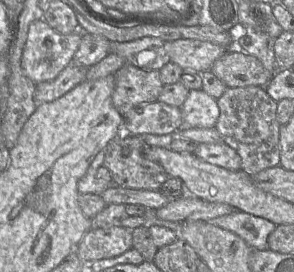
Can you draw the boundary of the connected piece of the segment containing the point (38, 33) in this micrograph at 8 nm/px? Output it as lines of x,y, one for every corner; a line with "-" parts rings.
43,19
32,22
29,26
23,49
21,65
25,74
35,83
55,79
69,64
78,50
83,32
76,31
69,35
54,31

